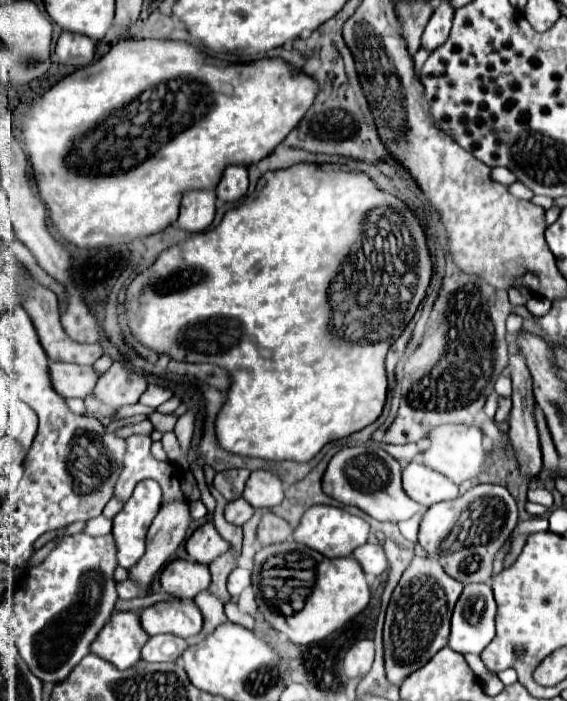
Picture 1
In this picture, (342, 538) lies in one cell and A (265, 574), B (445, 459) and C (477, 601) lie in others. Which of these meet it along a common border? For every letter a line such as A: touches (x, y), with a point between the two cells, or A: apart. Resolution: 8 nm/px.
A: touches (320, 552)
B: apart
C: apart

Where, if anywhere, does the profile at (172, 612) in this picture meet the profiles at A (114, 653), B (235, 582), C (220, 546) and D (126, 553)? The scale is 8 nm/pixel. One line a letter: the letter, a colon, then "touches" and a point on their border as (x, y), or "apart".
A: touches (142, 626)
B: apart
C: apart
D: apart

